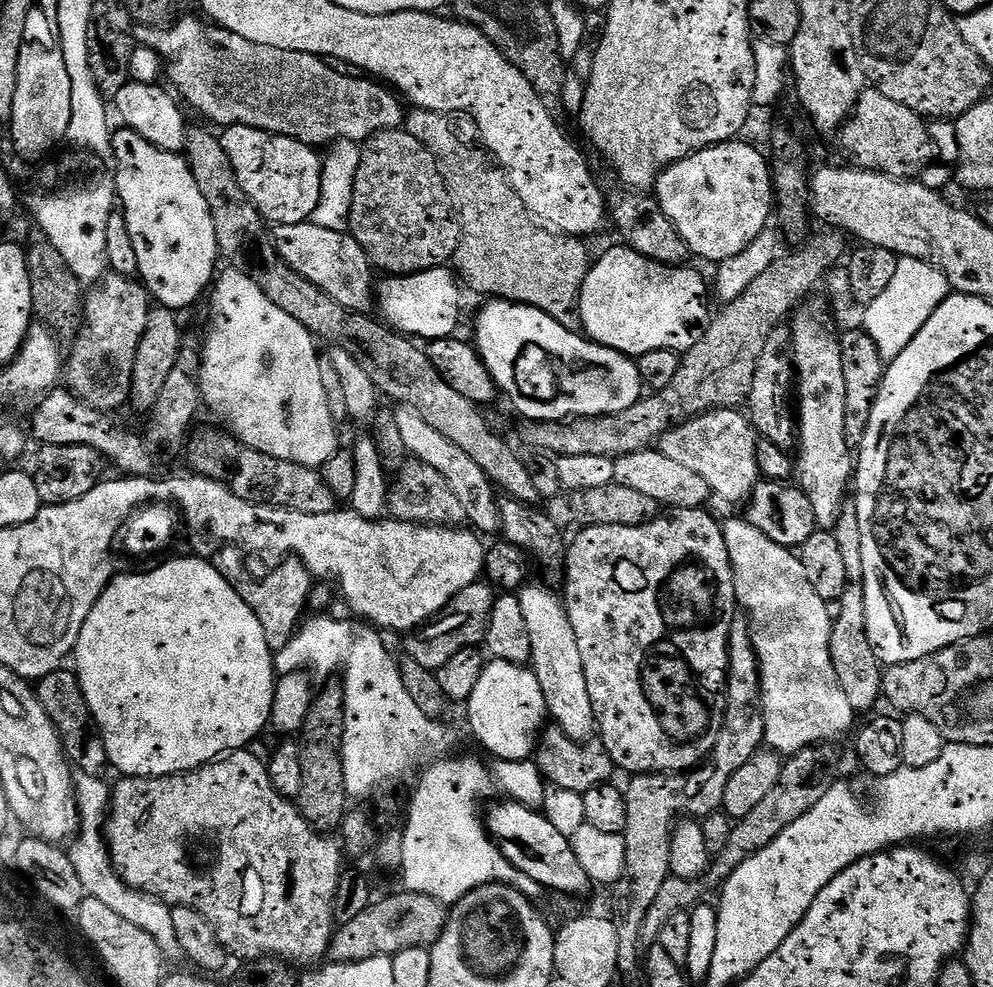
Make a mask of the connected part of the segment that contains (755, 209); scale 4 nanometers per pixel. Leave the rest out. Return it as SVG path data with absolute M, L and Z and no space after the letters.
M737 138L728 141L726 144L714 144L710 148L704 148L701 152L691 152L686 158L682 158L678 162L674 162L669 168L664 170L654 185L654 198L660 203L660 209L666 213L674 222L674 226L678 230L678 234L682 234L682 238L686 242L689 253L693 257L701 256L704 260L713 260L719 262L721 260L729 260L734 258L734 254L742 254L742 250L746 250L746 246L750 246L750 242L754 242L754 238L758 238L758 234L762 234L765 228L769 227L771 218L774 216L774 172L764 161L764 156L752 144L743 144L743 139Z

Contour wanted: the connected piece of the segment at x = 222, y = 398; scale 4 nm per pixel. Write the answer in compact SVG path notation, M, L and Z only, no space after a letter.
M225 267L215 277L214 287L210 292L211 296L212 325L208 328L208 341L202 344L202 359L200 361L200 394L203 403L207 407L209 404L232 427L229 428L231 435L235 436L237 440L240 440L246 446L250 446L262 454L270 454L274 458L282 458L282 462L298 462L298 466L306 466L317 470L323 469L324 463L338 451L338 444L336 444L338 425L334 422L334 418L330 418L330 402L326 402L326 390L322 390L322 373L318 370L321 353L319 351L316 352L318 344L312 333L306 330L306 326L302 326L302 322L294 322L294 318L290 318L290 314L286 314L286 310L282 310L279 306L274 306L274 302L270 302L270 298L266 298L266 294L262 294L258 282L254 282L236 268Z

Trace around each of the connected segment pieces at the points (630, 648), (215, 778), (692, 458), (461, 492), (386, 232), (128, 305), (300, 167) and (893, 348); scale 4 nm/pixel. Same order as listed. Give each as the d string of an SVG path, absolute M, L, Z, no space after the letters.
M673 508L665 511L663 514L651 520L649 524L642 526L587 526L579 529L581 532L577 534L566 548L564 558L564 567L562 575L564 575L564 592L562 591L562 599L564 601L564 609L568 612L570 618L570 626L574 626L574 638L578 638L578 650L582 653L582 670L586 670L586 690L590 690L590 706L596 711L596 726L598 729L599 743L610 754L613 765L617 769L620 768L627 774L643 774L646 772L662 772L665 774L687 774L700 767L701 763L707 761L711 756L714 746L718 742L718 734L722 730L722 722L724 721L724 706L726 703L726 693L728 691L728 643L730 642L730 626L734 622L734 618L738 614L738 605L736 602L736 587L734 586L734 574L732 573L732 563L730 562L730 554L726 546L726 538L721 521L715 520L704 508Z
M237 750L192 772L180 772L177 776L125 776L117 781L116 788L114 784L111 789L112 803L108 810L106 839L112 865L116 867L116 872L129 888L133 888L135 892L147 892L150 896L156 896L169 906L198 910L198 914L202 914L210 922L218 942L222 942L229 957L236 959L237 956L238 959L244 960L243 962L279 958L293 966L299 964L316 966L329 955L332 934L338 927L334 914L334 894L338 890L340 874L346 868L344 864L346 856L342 851L341 841L316 831L289 797L274 790L274 782L270 782L268 765L263 759L259 760L252 750Z
M718 408L673 426L660 437L658 451L678 462L678 466L686 466L686 470L701 475L706 486L710 486L713 497L721 496L736 504L739 500L747 501L761 479L756 457L757 439L758 433L743 411Z
M400 406L395 409L395 413L396 425L402 433L402 442L406 442L409 457L418 459L428 466L434 466L434 470L438 470L438 474L442 474L442 478L446 478L446 482L450 482L450 490L454 490L458 502L462 502L462 510L466 510L467 523L477 533L499 533L500 506L498 492L492 481L486 478L486 474L482 474L480 467L463 450L458 450L458 446L454 446L454 442L450 442L450 438L438 434L438 430L434 430L434 426L430 426L430 422L423 420L416 413L415 408Z
M403 127L379 132L363 141L347 231L359 242L371 263L379 271L381 268L388 272L384 274L392 276L411 276L413 272L442 268L455 257L460 241L460 222L452 207L448 187L444 184L440 161Z
M108 274L83 297L83 305L83 327L72 344L76 344L72 348L72 353L69 356L67 353L66 363L62 368L62 380L67 391L73 392L82 402L86 402L91 408L112 414L115 413L115 408L125 407L129 403L134 358L147 326L150 293L139 279Z
M228 126L219 133L220 144L234 166L238 186L269 225L311 221L322 194L322 156L313 145L257 128Z
M900 258L890 286L863 309L862 327L870 334L870 338L874 338L878 354L882 354L886 362L891 362L894 358L898 358L898 354L902 354L902 350L906 350L906 346L910 346L918 330L922 330L922 326L930 322L930 314L938 310L940 303L949 294L948 280L944 277L944 273L921 260Z

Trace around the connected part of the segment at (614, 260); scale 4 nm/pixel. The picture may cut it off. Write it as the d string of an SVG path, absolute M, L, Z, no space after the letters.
M619 246L620 248L612 248L609 252L604 252L600 256L600 261L593 263L588 269L584 285L580 291L580 322L583 331L586 333L587 339L593 344L601 344L607 348L613 348L622 353L623 356L639 358L650 354L651 352L675 352L683 354L689 352L694 346L698 346L698 342L702 342L702 338L706 334L708 325L712 322L714 315L713 309L708 309L708 292L710 296L710 284L704 281L704 276L700 272L695 272L689 266L673 266L670 264L660 264L656 260L648 260L642 254L638 254L634 249L627 246Z

